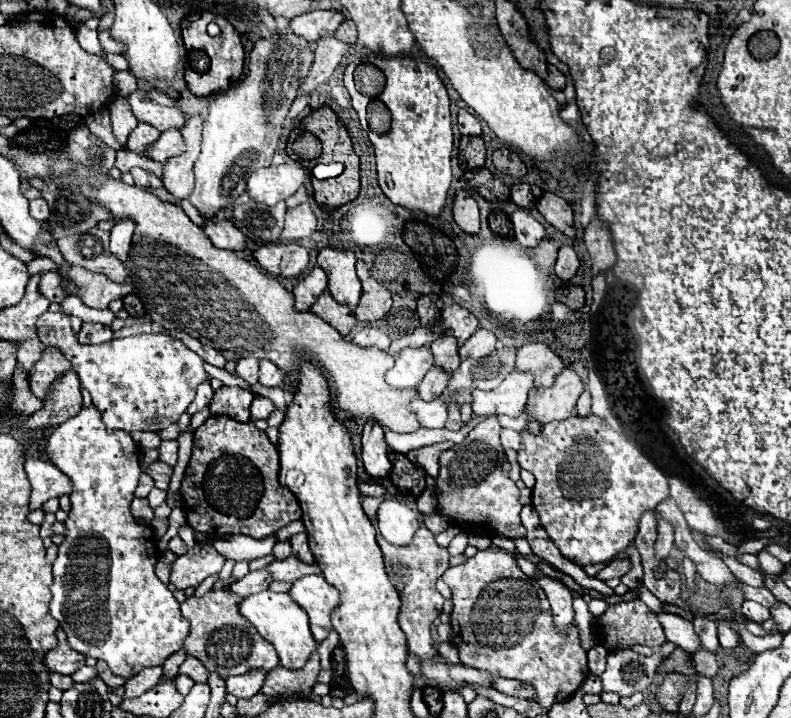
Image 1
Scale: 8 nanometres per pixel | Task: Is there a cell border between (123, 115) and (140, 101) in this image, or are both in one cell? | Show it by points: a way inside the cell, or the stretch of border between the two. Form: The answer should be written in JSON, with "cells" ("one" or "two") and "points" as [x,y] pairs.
{"cells":"two","points":[[126,98],[126,100],[129,102],[129,105],[131,106],[131,109],[133,110],[133,113],[135,114],[135,117],[140,122]]}

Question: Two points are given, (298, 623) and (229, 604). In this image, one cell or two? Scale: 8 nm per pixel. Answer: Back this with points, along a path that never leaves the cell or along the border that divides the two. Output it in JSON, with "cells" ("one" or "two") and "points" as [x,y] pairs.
{"cells":"two","points":[[244,596],[243,602],[239,607],[240,612],[255,626],[259,635],[275,647],[279,656],[280,666]]}

